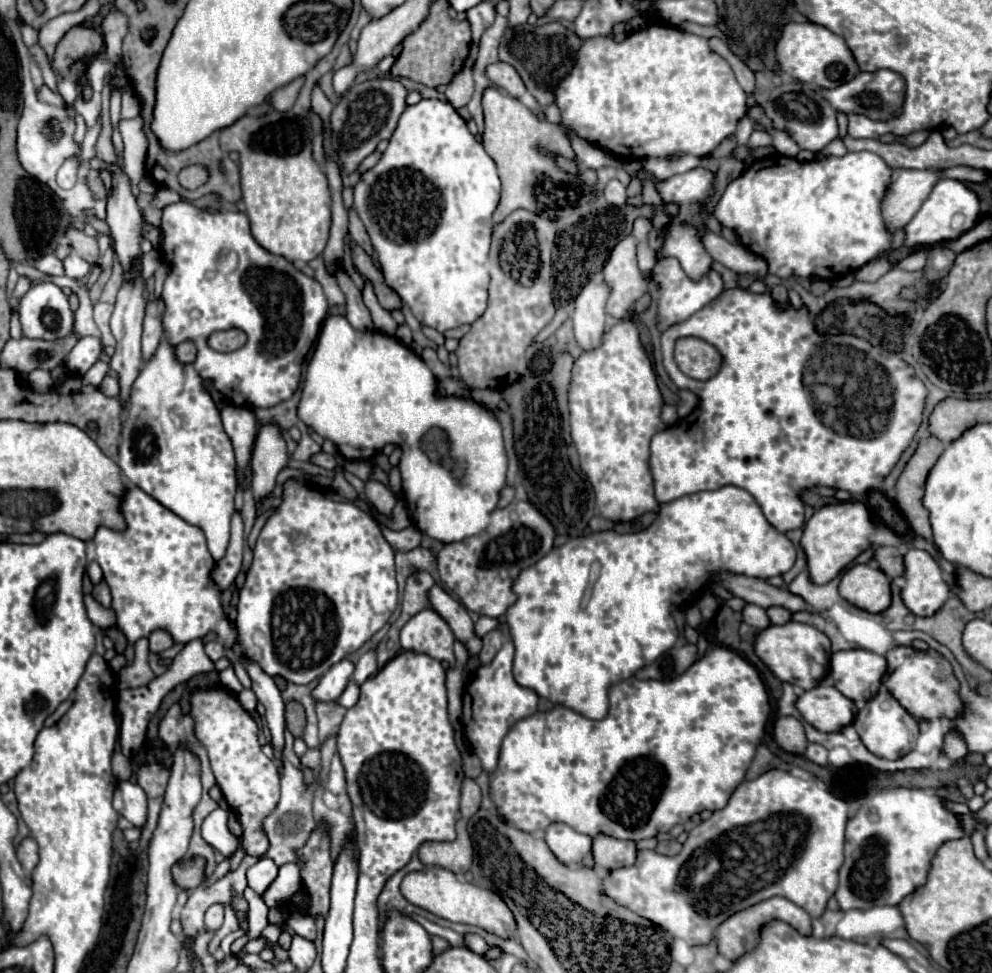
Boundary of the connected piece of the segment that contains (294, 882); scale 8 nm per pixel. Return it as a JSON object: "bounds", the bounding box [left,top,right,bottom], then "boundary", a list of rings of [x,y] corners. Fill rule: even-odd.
{"bounds":[260,863,302,907],"boundary":[[[284,863],[278,869],[278,877],[270,883],[270,887],[260,897],[268,907],[276,907],[286,903],[300,887],[302,887],[300,867],[296,863]]]}

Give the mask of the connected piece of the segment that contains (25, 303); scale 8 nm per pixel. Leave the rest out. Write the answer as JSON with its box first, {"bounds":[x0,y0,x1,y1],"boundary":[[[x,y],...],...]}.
{"bounds":[20,281,74,341],"boundary":[[[50,281],[32,285],[20,301],[22,333],[30,339],[56,341],[74,333],[68,297]]]}

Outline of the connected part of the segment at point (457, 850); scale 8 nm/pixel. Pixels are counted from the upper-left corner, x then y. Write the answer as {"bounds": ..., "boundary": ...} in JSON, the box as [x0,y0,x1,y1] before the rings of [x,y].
{"bounds":[418,819,472,873],"boundary":[[[460,819],[456,823],[458,837],[450,843],[424,843],[418,849],[418,857],[424,865],[436,865],[450,869],[452,873],[466,873],[472,865],[472,841],[466,831],[466,821]]]}

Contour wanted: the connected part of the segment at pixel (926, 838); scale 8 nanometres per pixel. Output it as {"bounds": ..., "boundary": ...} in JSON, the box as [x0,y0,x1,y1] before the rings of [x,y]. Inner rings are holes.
{"bounds":[834,787,962,911],"boundary":[[[894,787],[888,791],[874,793],[872,797],[862,801],[858,813],[846,825],[846,859],[840,869],[840,883],[834,895],[840,903],[840,909],[848,911],[870,909],[876,905],[898,905],[906,895],[926,883],[936,849],[942,843],[958,837],[962,837],[958,815],[950,813],[932,789]]]}

